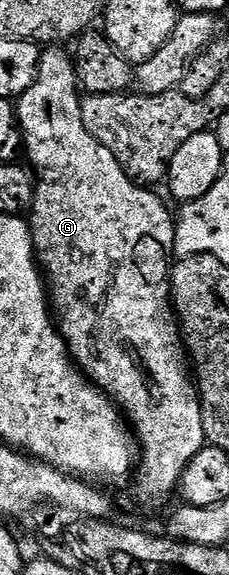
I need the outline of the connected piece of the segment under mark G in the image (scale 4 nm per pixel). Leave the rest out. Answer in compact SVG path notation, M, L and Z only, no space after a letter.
M56 45L41 50L40 68L36 74L34 85L30 85L30 89L26 89L26 93L20 96L16 107L16 117L20 120L20 134L24 136L23 150L26 152L26 159L28 155L27 162L36 176L36 196L30 212L32 244L36 246L36 258L46 276L47 286L50 288L50 303L54 308L55 318L58 320L58 330L64 336L64 343L72 354L72 362L84 372L88 382L95 383L120 408L123 418L127 420L134 432L140 458L138 463L140 480L136 483L136 499L140 503L160 503L163 499L170 498L172 491L174 495L180 486L180 478L186 465L190 465L190 461L194 461L194 457L206 445L204 426L202 425L200 392L190 374L190 359L186 354L180 321L177 319L172 305L172 281L168 251L170 255L170 249L176 246L176 219L173 212L172 215L168 212L167 205L152 192L155 190L135 183L124 172L122 165L114 157L114 153L110 153L110 149L106 149L106 145L99 143L90 133L90 129L86 129L86 125L82 121L81 102L82 95L78 90L73 56L69 52L67 55L64 49Z

